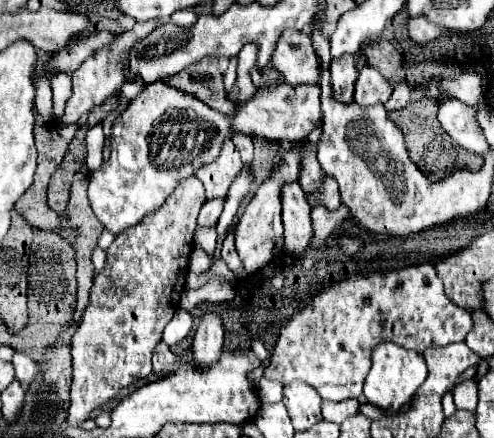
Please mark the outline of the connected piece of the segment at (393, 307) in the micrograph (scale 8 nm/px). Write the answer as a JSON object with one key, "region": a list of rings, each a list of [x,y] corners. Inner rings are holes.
{"region":[[[429,263],[405,267],[401,271],[391,273],[371,273],[367,277],[353,275],[347,281],[341,281],[331,289],[319,293],[309,307],[305,307],[299,315],[295,315],[289,323],[283,325],[263,377],[269,381],[279,381],[283,385],[291,383],[293,379],[299,379],[315,387],[323,399],[343,401],[361,395],[363,379],[367,375],[367,369],[371,367],[371,349],[377,343],[393,341],[397,345],[423,353],[427,347],[443,347],[453,341],[463,341],[471,327],[471,313],[455,305],[443,293],[443,283],[437,277],[435,267]]]}

